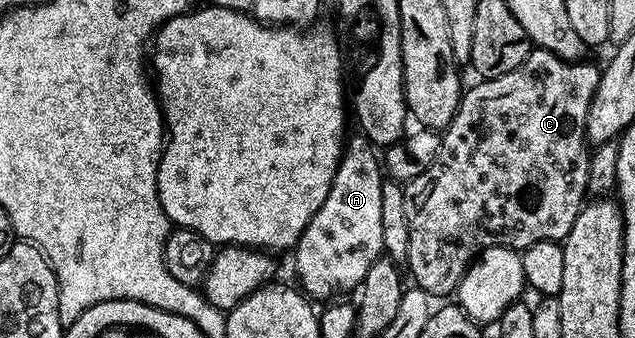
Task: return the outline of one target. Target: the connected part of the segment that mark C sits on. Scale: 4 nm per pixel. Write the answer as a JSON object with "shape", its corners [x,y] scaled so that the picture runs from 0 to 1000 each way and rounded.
{"shape":[[[852,145],[836,148],[825,183],[806,216],[794,216],[780,234],[759,234],[748,257],[735,254],[728,275],[728,296],[712,358],[694,391],[696,426],[693,453],[687,453],[687,476],[661,512],[647,541],[638,544],[636,630],[643,630],[643,749],[639,778],[646,784],[650,846],[669,861],[679,879],[688,873],[713,876],[721,858],[721,834],[731,820],[740,781],[770,731],[806,731],[827,737],[849,713],[883,713],[901,678],[910,633],[917,627],[920,592],[926,568],[926,488],[929,485],[931,438],[923,408],[923,349],[932,311],[932,287],[942,260],[943,201],[924,180],[893,180],[876,169],[876,157]]]}

